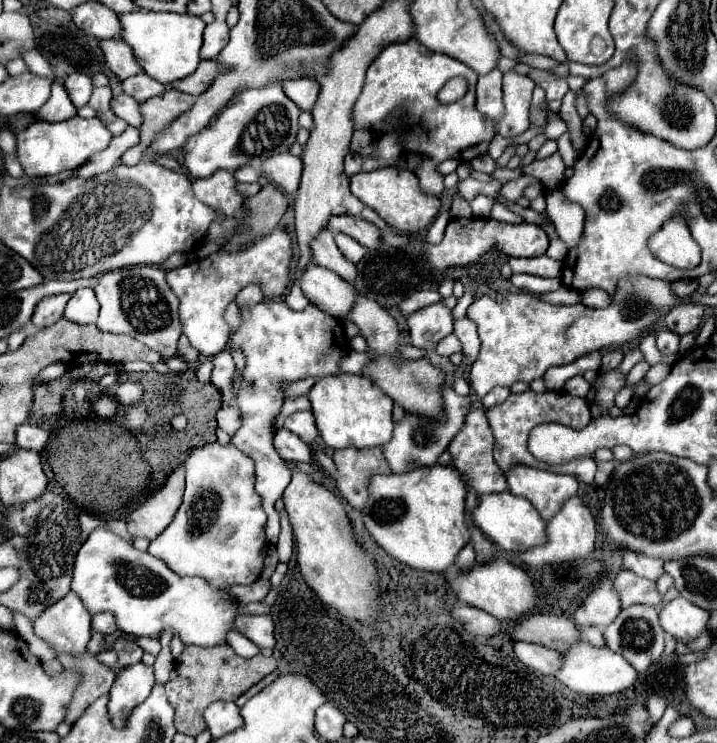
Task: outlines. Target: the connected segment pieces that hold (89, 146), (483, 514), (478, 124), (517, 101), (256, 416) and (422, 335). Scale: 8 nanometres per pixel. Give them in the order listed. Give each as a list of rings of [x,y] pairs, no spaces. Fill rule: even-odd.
[[[72,117],[68,121],[60,123],[48,123],[48,121],[34,121],[28,129],[16,133],[18,139],[18,159],[22,163],[22,169],[26,175],[56,175],[62,171],[74,171],[84,161],[106,149],[112,133],[104,127],[104,123],[94,117],[94,119],[82,119],[82,117]]]
[[[490,493],[480,497],[480,505],[472,511],[472,521],[480,527],[502,551],[528,551],[546,541],[546,521],[540,517],[536,507],[526,499],[504,493]]]
[[[416,39],[390,43],[374,59],[374,63],[366,72],[364,91],[360,93],[354,105],[354,127],[370,129],[372,133],[378,135],[386,125],[384,119],[392,111],[402,107],[410,123],[406,133],[402,135],[404,149],[426,155],[426,159],[414,171],[416,177],[420,179],[420,187],[424,187],[424,191],[428,191],[430,195],[440,195],[444,189],[442,175],[428,173],[428,157],[434,163],[442,163],[444,159],[462,159],[462,157],[474,159],[478,149],[486,151],[494,135],[494,121],[486,119],[480,111],[476,111],[476,81],[478,81],[478,73],[474,69],[470,69],[468,65],[446,53],[430,51],[422,43],[416,43]],[[458,75],[468,81],[466,95],[456,103],[448,103],[448,105],[438,103],[438,91],[444,87],[448,79]]]
[[[513,70],[504,73],[504,105],[506,113],[500,121],[498,133],[504,137],[516,137],[522,135],[528,127],[528,111],[530,111],[530,101],[532,101],[532,91],[536,83],[520,75]]]
[[[282,299],[258,303],[250,309],[240,311],[242,327],[232,335],[230,349],[240,347],[246,355],[246,369],[240,377],[238,407],[242,411],[242,427],[232,437],[232,445],[252,457],[256,465],[256,491],[262,497],[264,511],[268,513],[266,539],[270,545],[278,541],[280,519],[274,509],[276,499],[282,497],[290,483],[290,469],[284,465],[272,445],[274,419],[280,413],[284,395],[280,391],[282,381],[296,381],[304,377],[326,377],[340,373],[340,361],[346,357],[346,335],[344,325],[332,315],[308,305],[304,311],[292,311]]]
[[[434,303],[430,307],[424,307],[408,317],[410,327],[410,343],[414,347],[432,351],[436,349],[438,341],[452,333],[452,313],[444,303]]]

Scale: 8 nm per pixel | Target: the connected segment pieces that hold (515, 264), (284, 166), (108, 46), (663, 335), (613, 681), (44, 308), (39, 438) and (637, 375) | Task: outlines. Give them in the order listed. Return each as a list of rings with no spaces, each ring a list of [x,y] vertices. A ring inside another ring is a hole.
[[[548,255],[532,257],[532,259],[510,259],[508,261],[514,273],[530,273],[538,277],[560,277],[562,263],[550,259]]]
[[[280,153],[280,155],[274,155],[270,157],[268,161],[264,161],[260,165],[260,171],[264,177],[268,177],[270,181],[282,185],[280,179],[286,179],[288,181],[288,193],[294,193],[298,183],[300,183],[300,171],[302,171],[302,159],[300,157],[294,157],[290,153]]]
[[[100,41],[100,49],[106,57],[108,67],[120,77],[128,79],[138,73],[142,73],[142,67],[138,65],[132,49],[124,41]]]
[[[668,329],[658,331],[656,345],[658,345],[660,353],[664,353],[664,355],[676,355],[678,353],[678,343],[680,343],[680,337],[674,335],[672,331],[668,331]]]
[[[580,641],[576,643],[576,647],[570,647],[570,651],[564,653],[564,667],[560,669],[560,675],[556,675],[556,679],[576,693],[612,695],[632,687],[638,679],[638,671],[622,655],[608,651],[608,647],[592,647],[588,641]]]
[[[68,293],[44,297],[36,305],[36,311],[34,311],[34,317],[32,317],[32,325],[36,329],[44,329],[44,327],[54,325],[58,319],[62,319],[62,313],[64,313],[64,307],[66,307],[68,299],[70,299]]]
[[[20,425],[18,433],[16,433],[16,445],[22,449],[34,449],[34,451],[44,451],[48,445],[50,433],[36,427],[36,425]]]
[[[640,361],[640,363],[628,373],[628,381],[626,381],[626,385],[634,385],[634,383],[638,383],[638,381],[646,375],[648,369],[650,369],[650,365],[648,365],[646,361]]]

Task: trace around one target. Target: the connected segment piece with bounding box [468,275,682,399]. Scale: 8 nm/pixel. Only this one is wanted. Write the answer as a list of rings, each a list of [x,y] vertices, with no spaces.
[[[644,275],[622,279],[606,309],[552,305],[532,293],[508,293],[502,303],[496,303],[490,297],[480,297],[468,307],[468,319],[476,323],[482,341],[480,357],[470,371],[470,387],[482,399],[494,387],[510,387],[516,381],[532,383],[534,379],[544,377],[550,367],[568,365],[590,351],[632,341],[646,327],[664,319],[660,309],[680,303],[682,301],[672,295],[670,283]]]

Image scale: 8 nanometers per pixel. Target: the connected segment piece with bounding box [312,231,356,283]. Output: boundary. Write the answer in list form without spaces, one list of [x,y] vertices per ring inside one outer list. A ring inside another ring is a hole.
[[[322,231],[314,241],[312,241],[312,253],[314,253],[314,263],[320,267],[326,267],[334,273],[338,273],[342,279],[346,281],[354,281],[356,279],[356,265],[350,263],[340,249],[336,247],[332,233],[330,231]]]

